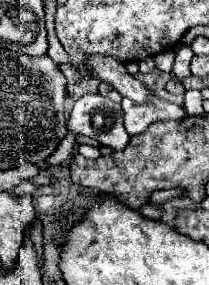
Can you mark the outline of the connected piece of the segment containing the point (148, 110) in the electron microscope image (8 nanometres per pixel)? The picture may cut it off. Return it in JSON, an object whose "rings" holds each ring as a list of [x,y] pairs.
{"rings":[[[151,93],[151,99],[143,105],[131,103],[131,99],[123,97],[121,101],[123,113],[125,113],[125,129],[129,135],[139,135],[147,131],[147,127],[155,121],[165,121],[165,119],[183,119],[188,116],[183,106],[169,103],[155,93]]]}

